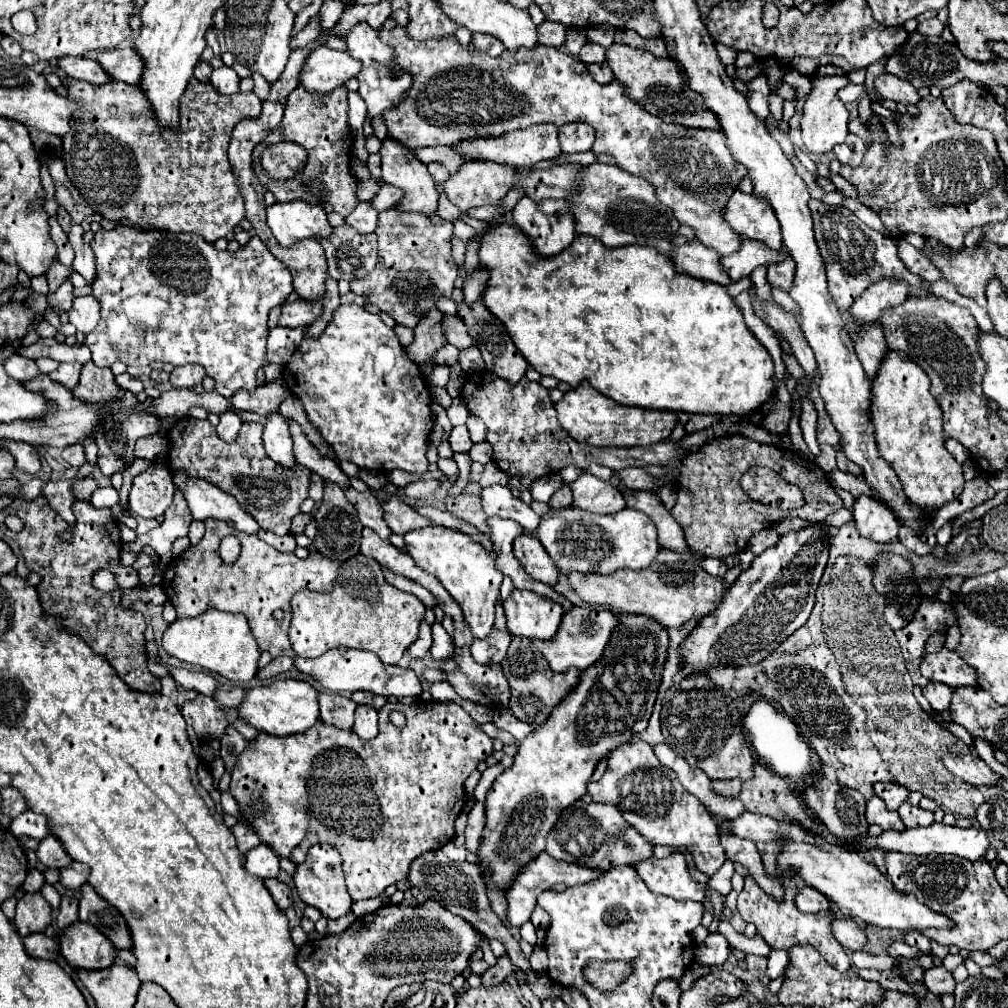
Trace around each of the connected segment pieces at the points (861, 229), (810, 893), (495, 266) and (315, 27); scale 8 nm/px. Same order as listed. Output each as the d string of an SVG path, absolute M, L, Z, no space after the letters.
M809 199L809 209L813 215L815 241L817 241L821 257L825 259L829 293L831 293L833 303L841 311L847 311L859 293L863 293L869 285L873 285L875 281L879 281L883 277L903 279L911 285L913 295L927 295L921 289L923 279L905 269L903 261L897 255L895 241L891 237L869 229L863 221L859 221L843 205L825 205L819 199Z
M803 887L795 895L795 905L803 913L821 913L821 911L831 909L827 897L823 897L823 893L819 893L817 889L811 889L811 887Z
M503 223L497 227L491 227L481 235L481 247L479 247L479 259L481 267L489 269L491 279L483 291L483 303L503 325L507 327L515 347L527 357L527 363L533 365L541 375L551 375L557 381L565 381L571 387L577 387L581 381L589 381L599 393L607 395L609 399L631 405L631 407L647 407L647 409L659 409L659 411L683 411L683 413L703 413L703 415L735 415L739 419L745 419L753 413L759 413L759 409L769 403L775 395L773 385L773 359L769 351L759 343L759 339L749 331L749 327L743 321L743 315L739 307L735 305L733 297L729 297L727 289L723 285L715 285L711 281L699 281L695 277L687 277L683 273L675 271L673 261L667 255L657 253L655 249L647 247L619 247L619 249L607 249L603 243L589 235L579 235L567 249L563 249L555 257L537 257L531 249L531 243L523 233L517 231L515 225Z
M313 17L313 19L309 21L309 25L307 25L303 31L299 31L297 35L293 35L293 37L291 37L291 41L289 41L291 51L295 51L295 49L305 49L307 45L311 45L311 43L317 39L319 29L321 29L319 17Z

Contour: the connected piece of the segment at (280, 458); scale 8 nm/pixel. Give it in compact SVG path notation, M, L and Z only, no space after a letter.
M271 415L265 419L263 445L269 459L273 459L277 465L285 469L293 469L297 465L297 459L293 455L293 439L281 415Z

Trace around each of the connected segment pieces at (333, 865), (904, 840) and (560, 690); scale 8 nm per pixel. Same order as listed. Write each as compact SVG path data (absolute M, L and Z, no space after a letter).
M313 845L307 853L305 863L297 865L297 871L293 875L293 883L297 887L297 893L305 905L311 905L321 911L327 919L339 919L351 911L353 899L347 893L345 887L345 875L341 869L341 857L331 845Z
M933 823L929 827L917 827L917 829L905 829L903 833L895 833L895 831L883 831L883 835L879 837L863 837L861 841L861 851L867 851L867 849L873 849L873 847L879 847L883 851L901 851L901 853L911 853L911 855L929 855L929 853L953 853L953 855L959 855L959 857L965 857L965 859L971 859L971 861L977 861L985 855L987 847L989 847L989 841L985 837L983 831L979 829L959 829L959 827L949 827L949 825L943 825L943 823Z
M513 637L509 653L501 661L501 667L511 687L511 713L517 719L529 723L531 727L545 723L545 719L549 717L549 711L577 685L577 679L581 673L579 669L553 673L551 669L547 669L547 661L543 661L543 655L525 637Z

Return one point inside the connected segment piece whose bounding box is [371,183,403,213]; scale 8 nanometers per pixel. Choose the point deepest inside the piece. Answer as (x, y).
(387, 196)

